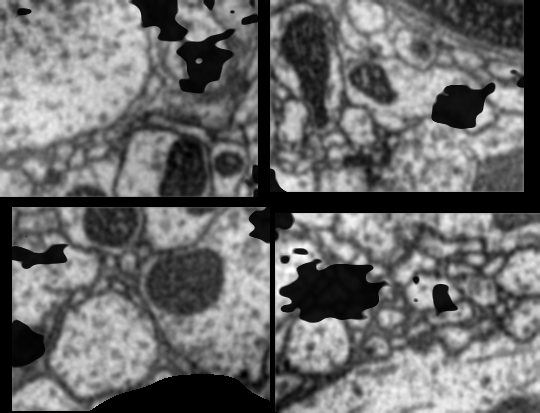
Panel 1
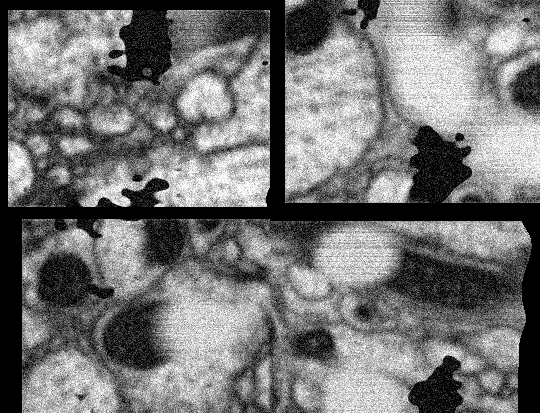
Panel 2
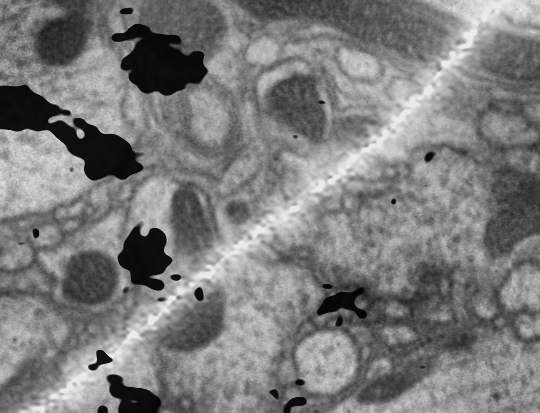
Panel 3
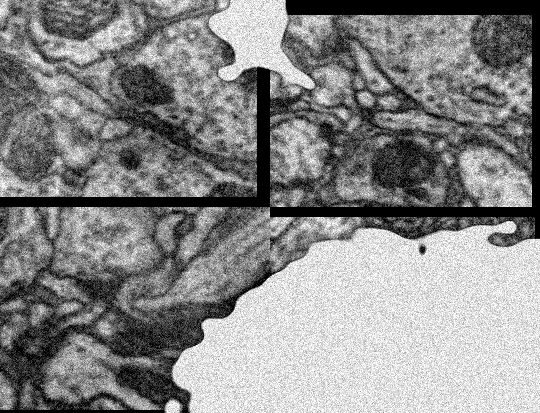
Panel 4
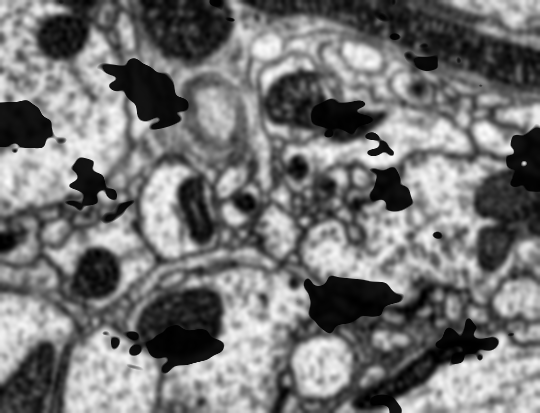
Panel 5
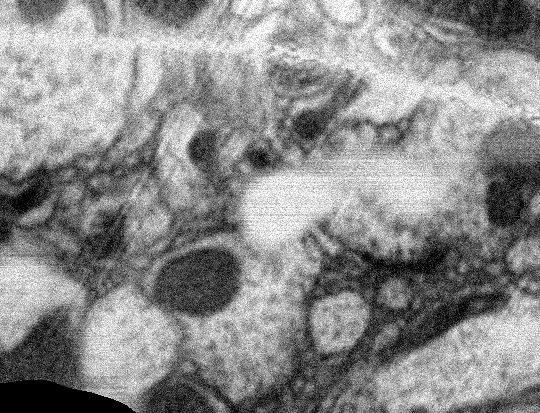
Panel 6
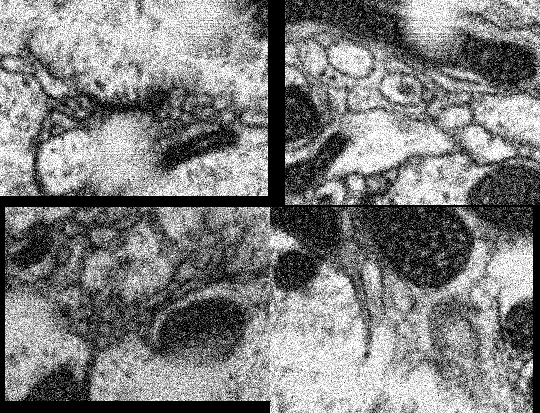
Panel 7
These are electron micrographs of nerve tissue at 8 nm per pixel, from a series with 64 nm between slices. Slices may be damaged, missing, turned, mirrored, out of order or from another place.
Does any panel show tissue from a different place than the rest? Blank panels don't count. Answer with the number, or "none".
4

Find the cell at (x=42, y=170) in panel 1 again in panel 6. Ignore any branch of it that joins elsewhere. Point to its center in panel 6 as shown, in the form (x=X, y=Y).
(x=72, y=196)

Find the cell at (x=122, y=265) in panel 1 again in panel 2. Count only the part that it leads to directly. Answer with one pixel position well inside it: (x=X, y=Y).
(x=88, y=317)

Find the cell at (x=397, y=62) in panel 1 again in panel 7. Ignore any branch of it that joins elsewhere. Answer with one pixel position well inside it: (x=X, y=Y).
(x=373, y=142)

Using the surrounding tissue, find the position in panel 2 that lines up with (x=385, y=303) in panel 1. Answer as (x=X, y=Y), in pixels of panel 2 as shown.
(x=65, y=132)

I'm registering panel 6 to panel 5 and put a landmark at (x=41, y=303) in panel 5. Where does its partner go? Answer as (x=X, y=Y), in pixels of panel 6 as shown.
(x=54, y=266)

